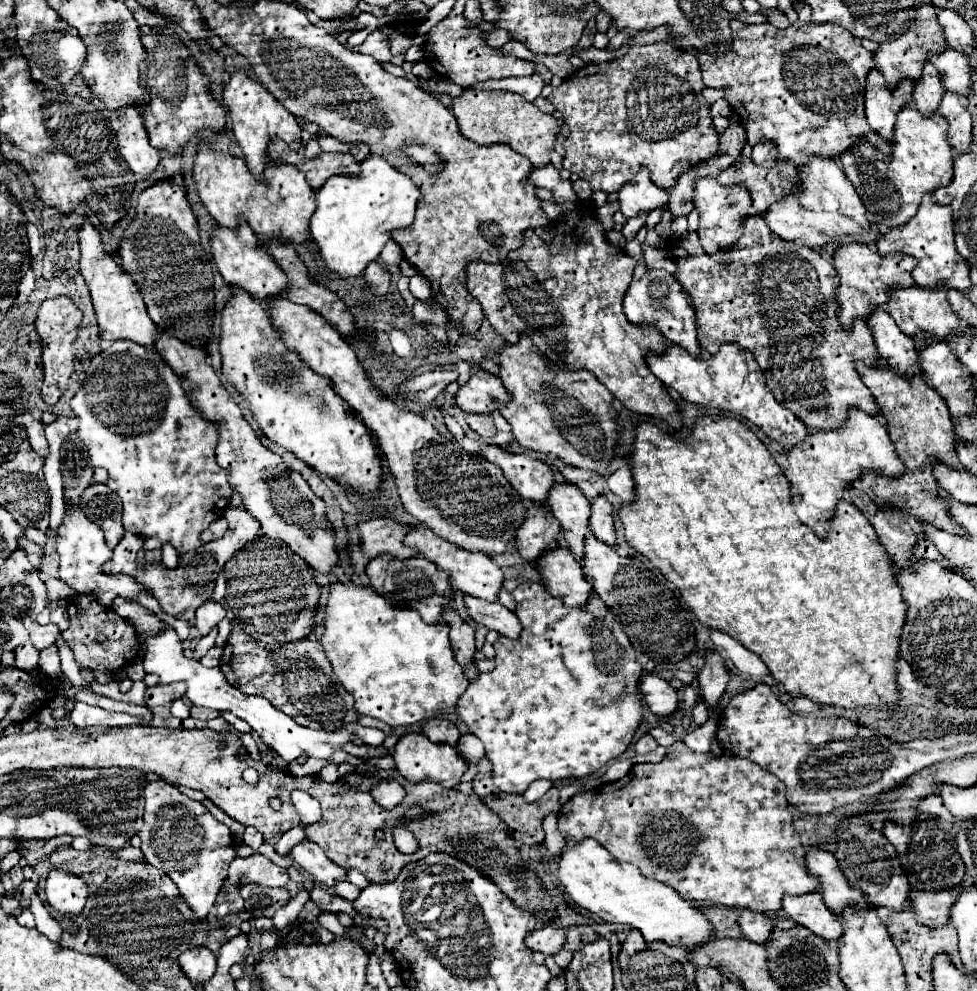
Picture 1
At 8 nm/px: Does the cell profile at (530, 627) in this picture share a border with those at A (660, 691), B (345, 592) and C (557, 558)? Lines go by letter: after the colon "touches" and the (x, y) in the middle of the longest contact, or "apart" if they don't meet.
A: touches (638, 681)
B: touches (460, 696)
C: touches (569, 606)

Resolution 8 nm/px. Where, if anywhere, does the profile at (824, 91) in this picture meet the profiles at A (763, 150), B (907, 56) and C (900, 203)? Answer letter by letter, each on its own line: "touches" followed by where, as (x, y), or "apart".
A: touches (773, 143)
B: touches (873, 61)
C: touches (872, 146)

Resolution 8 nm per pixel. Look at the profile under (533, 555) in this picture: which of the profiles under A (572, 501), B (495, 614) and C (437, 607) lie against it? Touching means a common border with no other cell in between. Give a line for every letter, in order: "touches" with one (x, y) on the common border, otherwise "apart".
A: touches (557, 519)
B: apart
C: apart

